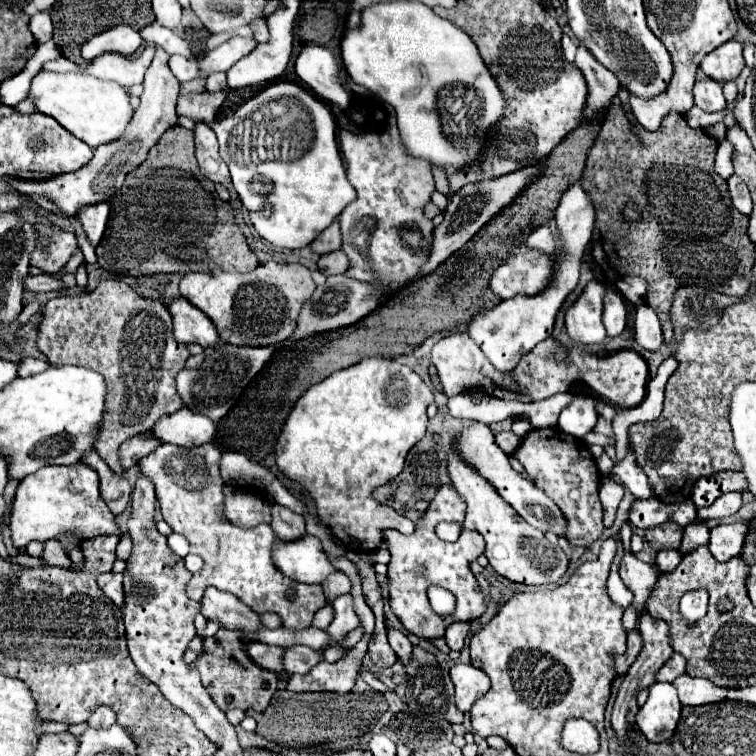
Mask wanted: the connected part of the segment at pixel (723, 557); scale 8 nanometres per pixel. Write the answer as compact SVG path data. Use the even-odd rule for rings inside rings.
M734 522L734 524L720 524L710 530L708 548L718 562L728 562L730 558L738 556L744 544L744 534L748 532L748 522Z

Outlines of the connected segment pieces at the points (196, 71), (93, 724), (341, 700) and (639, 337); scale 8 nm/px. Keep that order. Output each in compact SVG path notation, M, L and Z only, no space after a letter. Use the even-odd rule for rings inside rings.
M170 56L170 70L172 74L180 80L180 82L188 82L188 80L194 80L200 76L200 64L198 60L190 60L186 56Z
M100 706L94 710L94 714L88 718L90 728L110 728L116 722L116 714L108 706Z
M278 690L272 696L270 706L264 712L248 710L246 714L252 716L258 722L256 732L276 744L282 746L312 746L312 744L322 744L322 742L334 742L334 740L344 740L352 736L362 736L374 728L378 718L388 710L388 702L384 694L380 692L348 692L348 694L338 694L338 692L304 692L304 694L292 694L286 690ZM290 696L296 700L292 702Z
M640 306L636 310L636 318L634 318L634 340L646 348L656 352L660 348L662 340L662 328L658 322L658 316L654 314L652 308L648 306Z

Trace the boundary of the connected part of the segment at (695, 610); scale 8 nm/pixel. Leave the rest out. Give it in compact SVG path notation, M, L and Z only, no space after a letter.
M698 588L698 590L686 592L682 596L682 600L680 600L680 614L686 620L690 620L690 624L694 624L700 618L704 618L706 606L708 606L708 590L706 588Z

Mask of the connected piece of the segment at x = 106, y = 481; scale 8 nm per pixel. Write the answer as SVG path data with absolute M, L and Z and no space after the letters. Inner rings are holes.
M94 448L88 450L88 454L84 454L82 462L88 464L88 466L92 466L98 472L98 476L100 476L100 496L106 502L106 506L110 508L110 512L114 516L122 514L124 508L126 508L126 504L130 502L130 492L132 492L130 482L124 476L114 474L102 462L102 458L98 456L98 452Z

